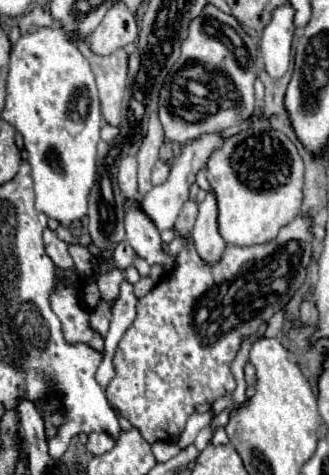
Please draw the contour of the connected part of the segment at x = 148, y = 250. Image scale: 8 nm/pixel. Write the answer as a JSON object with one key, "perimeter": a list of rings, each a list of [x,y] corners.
{"perimeter":[[[138,200],[124,202],[124,230],[126,242],[132,246],[136,256],[148,264],[164,264],[166,270],[174,268],[174,258],[162,252],[162,240],[154,222],[138,208]]]}

